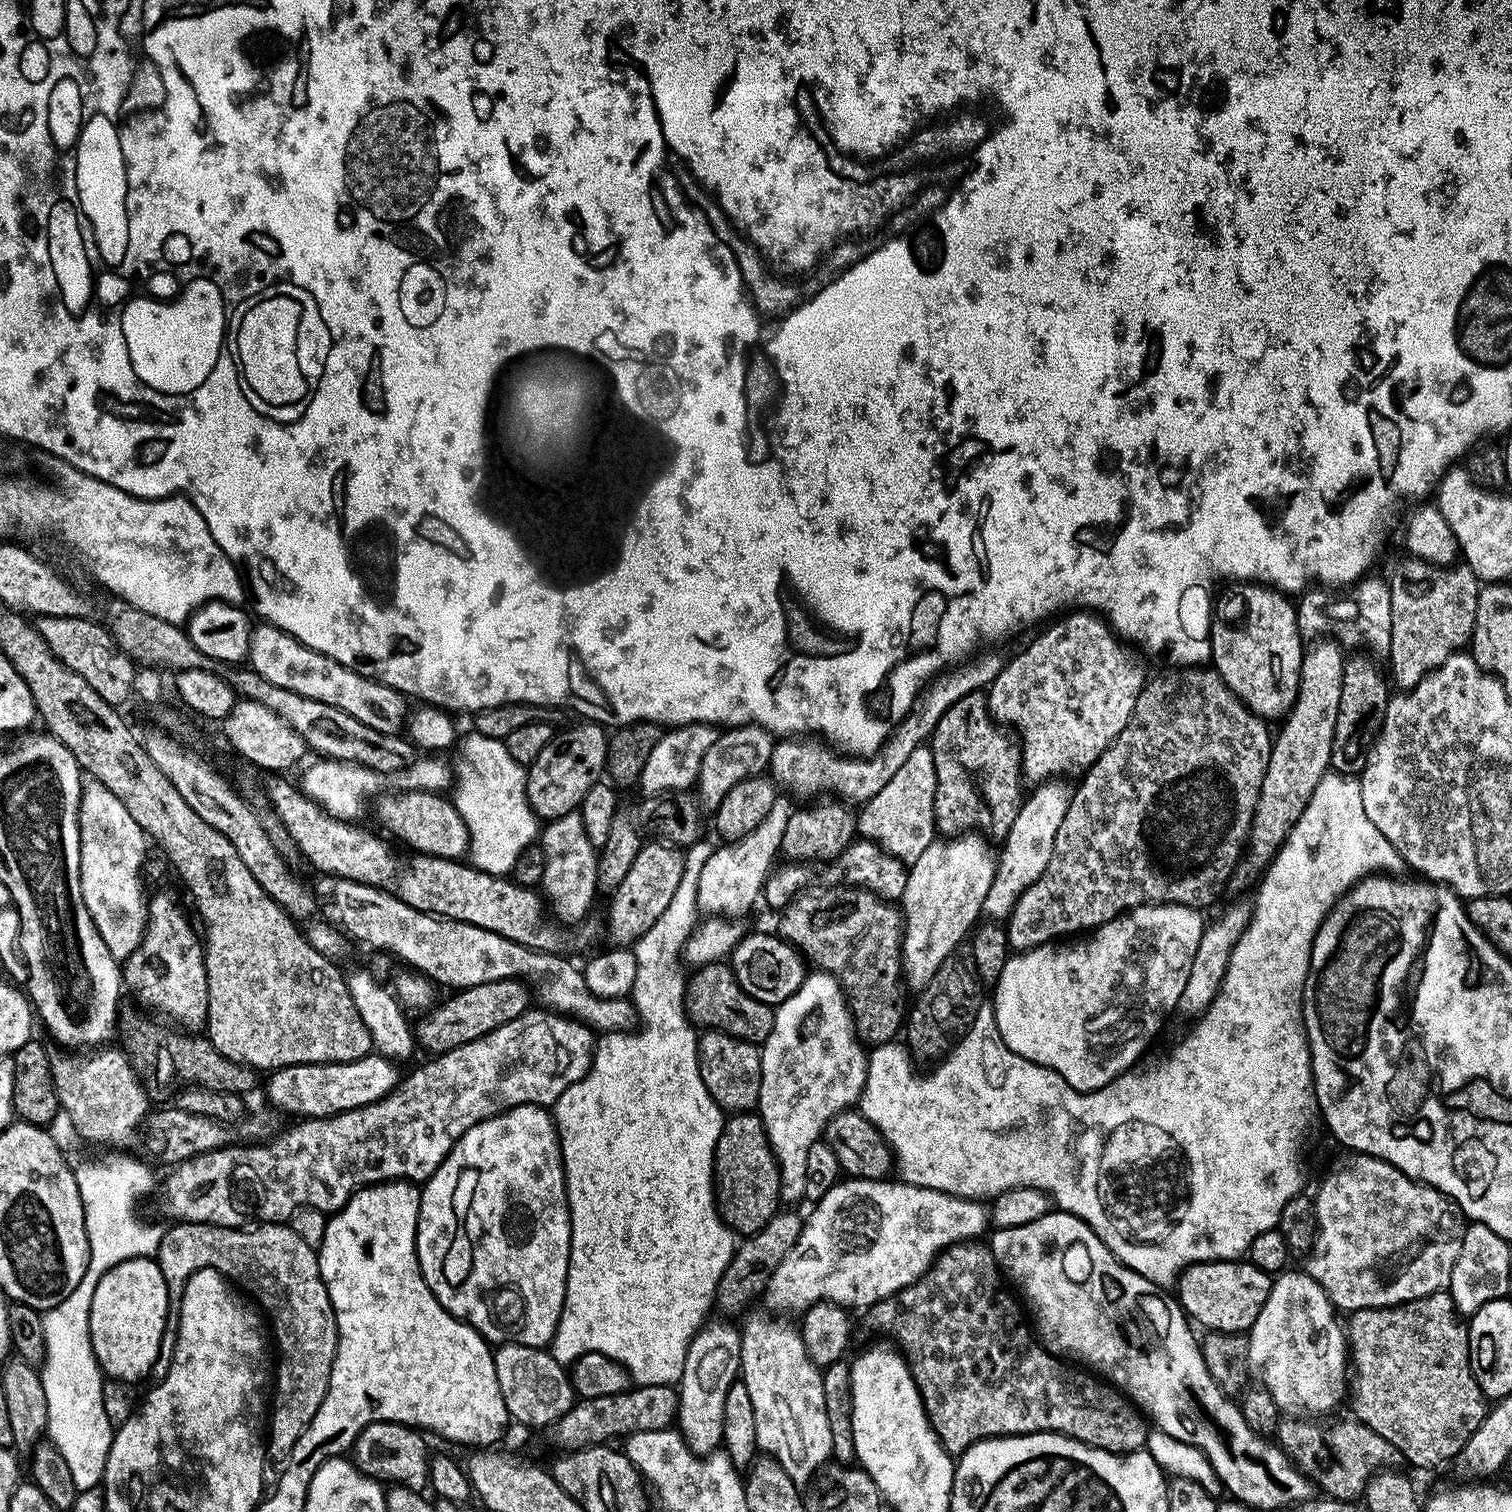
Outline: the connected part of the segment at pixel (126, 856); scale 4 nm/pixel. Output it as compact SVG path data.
M95 782L83 785L80 793L80 885L82 898L86 902L86 910L110 954L117 962L127 960L130 954L144 941L144 927L148 925L148 905L144 896L145 881L141 868L145 852L150 844L143 830L130 818L130 810L106 786Z

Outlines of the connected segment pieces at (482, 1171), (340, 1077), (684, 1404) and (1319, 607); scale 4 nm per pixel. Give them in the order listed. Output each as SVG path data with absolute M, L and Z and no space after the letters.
M523 1104L509 1112L491 1116L481 1124L474 1124L456 1142L452 1152L438 1166L438 1170L423 1185L420 1193L420 1213L416 1227L416 1257L420 1263L420 1273L424 1275L426 1286L438 1298L438 1302L451 1316L463 1320L475 1332L493 1345L521 1344L531 1348L547 1349L552 1343L556 1326L564 1309L566 1298L566 1278L570 1262L570 1238L572 1223L568 1213L568 1188L564 1184L564 1161L560 1159L560 1138L556 1135L556 1125L547 1107L539 1104Z
M369 1054L354 1062L345 1064L291 1064L285 1068L277 1068L268 1080L268 1100L276 1108L296 1116L292 1118L319 1118L321 1116L339 1116L342 1112L354 1112L358 1108L366 1108L388 1096L402 1079L397 1065L386 1057Z
M709 1319L707 1323L701 1327L700 1331L693 1336L690 1346L686 1350L686 1362L684 1363L684 1369L680 1375L678 1381L678 1391L680 1393L680 1411L678 1413L678 1431L684 1435L684 1441L686 1441L689 1446L691 1446L692 1451L701 1454L707 1454L710 1452L717 1451L722 1444L722 1409L726 1406L726 1394L730 1390L730 1386L735 1382L735 1380L740 1376L740 1334L741 1329L736 1328L728 1320L712 1320Z
M1365 574L1347 586L1312 586L1299 593L1296 625L1301 637L1308 642L1331 638L1345 650L1367 650L1373 657L1387 657L1392 633L1390 584L1385 577L1372 575Z

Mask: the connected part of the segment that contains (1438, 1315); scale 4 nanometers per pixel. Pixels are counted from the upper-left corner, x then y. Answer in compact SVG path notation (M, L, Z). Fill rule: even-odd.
M1444 1290L1432 1292L1430 1295L1423 1296L1417 1300L1398 1304L1395 1308L1363 1308L1351 1313L1347 1319L1346 1339L1350 1353L1351 1415L1359 1420L1360 1423L1365 1424L1370 1430L1374 1430L1374 1434L1382 1434L1382 1438L1386 1438L1386 1442L1390 1442L1390 1446L1394 1446L1399 1450L1409 1465L1412 1463L1416 1468L1432 1468L1435 1464L1442 1463L1443 1460L1451 1461L1466 1446L1466 1442L1474 1434L1474 1430L1478 1430L1478 1426L1484 1421L1484 1417L1490 1411L1490 1404L1472 1373L1472 1363L1468 1357L1466 1324L1458 1315L1455 1303L1449 1293Z

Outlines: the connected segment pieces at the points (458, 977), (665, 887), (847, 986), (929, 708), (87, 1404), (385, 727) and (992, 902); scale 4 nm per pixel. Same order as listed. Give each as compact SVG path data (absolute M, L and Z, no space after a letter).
M337 879L333 884L335 885L332 888L332 900L340 920L339 925L353 941L358 940L374 948L384 948L392 952L408 963L405 965L427 976L441 987L448 985L449 989L459 990L487 982L523 979L534 986L539 984L538 998L545 1009L581 1020L593 1031L633 1032L637 1031L641 1025L640 1015L637 1014L637 1008L632 1004L631 999L627 997L598 998L590 992L583 971L559 953L534 951L532 948L511 942L500 934L470 923L426 915L425 912L406 906L404 902L384 889L370 887L368 884L341 879Z
M652 842L656 844L641 843L638 850L638 858L634 858L633 864L630 865L630 871L626 873L626 878L622 878L622 886L618 886L618 890L611 893L608 904L608 936L616 946L632 946L635 945L638 938L642 938L642 934L646 934L646 930L650 930L650 926L654 926L654 922L658 922L658 917L666 910L666 905L670 903L674 890L678 890L678 881L682 878L682 870L684 869L684 852L679 847L673 846L667 842Z
M847 887L820 888L817 892L804 890L793 895L780 916L778 935L805 957L813 969L828 972L840 983L840 989L848 999L848 1009L852 1011L857 1033L865 1041L872 1040L873 1045L887 1044L897 1039L896 1031L899 1028L901 1031L910 1004L909 997L904 997L904 963L900 957L904 941L904 914L893 901L884 899L869 888Z
M977 651L974 658L961 662L935 677L917 696L911 712L893 728L884 745L874 755L863 758L850 756L829 746L820 738L784 738L776 743L770 754L768 768L772 779L781 789L789 788L784 790L793 797L820 798L825 794L831 794L852 806L867 804L870 798L874 798L874 794L878 794L878 790L882 790L882 786L886 786L886 782L890 782L890 778L894 778L894 774L906 762L906 758L910 758L910 754L914 754L914 750L931 737L942 714L946 714L946 710L950 710L950 706L954 706L958 698L987 689L988 685L994 682L994 678L1002 674L1006 656L1000 652L984 651Z
M104 1156L101 1160L94 1161L93 1164L84 1164L81 1168L77 1167L75 1169L75 1174L80 1197L82 1198L82 1206L84 1207L84 1221L86 1222L86 1234L88 1235L88 1265L86 1266L86 1274L82 1274L82 1282L78 1282L78 1286L74 1286L72 1293L66 1294L66 1298L62 1298L62 1302L58 1302L58 1306L47 1309L47 1311L43 1313L44 1333L46 1334L46 1354L44 1355L44 1363L39 1369L39 1374L40 1381L42 1382L42 1390L46 1390L46 1414L48 1415L47 1439L62 1454L62 1458L66 1458L67 1464L70 1465L70 1475L74 1478L76 1491L85 1492L86 1490L97 1487L97 1485L103 1481L106 1458L110 1454L110 1446L112 1445L112 1438L114 1435L112 1423L106 1418L106 1409L102 1407L102 1386L104 1385L105 1377L101 1373L100 1363L94 1358L94 1350L90 1342L90 1306L94 1302L94 1290L98 1286L102 1274L106 1274L114 1266L118 1266L127 1260L155 1257L158 1246L164 1237L165 1229L163 1227L159 1228L156 1224L151 1224L148 1220L143 1220L143 1218L136 1213L136 1203L138 1203L156 1184L155 1178L152 1177L151 1170L148 1169L142 1161L135 1160L132 1156Z
M260 622L253 627L247 663L262 674L266 682L274 682L274 686L282 686L282 690L294 690L294 694L302 694L302 698L338 706L338 710L350 714L350 718L358 718L358 722L366 722L366 726L374 726L374 730L382 734L399 733L410 712L403 692L342 666L342 662L334 662L334 658L298 642L298 638L273 624Z
M1053 778L1037 783L1032 793L1027 793L1026 799L1021 803L1018 810L1018 818L1014 818L1014 826L1004 835L1002 847L998 852L996 873L994 882L990 882L990 890L986 890L986 902L984 903L983 915L993 921L1003 921L1014 910L1018 898L1030 885L1038 880L1042 870L1046 870L1046 862L1050 862L1050 854L1054 852L1054 838L1058 838L1058 826L1062 826L1062 818L1066 818L1066 810L1070 799L1070 788L1064 785L1065 781Z

